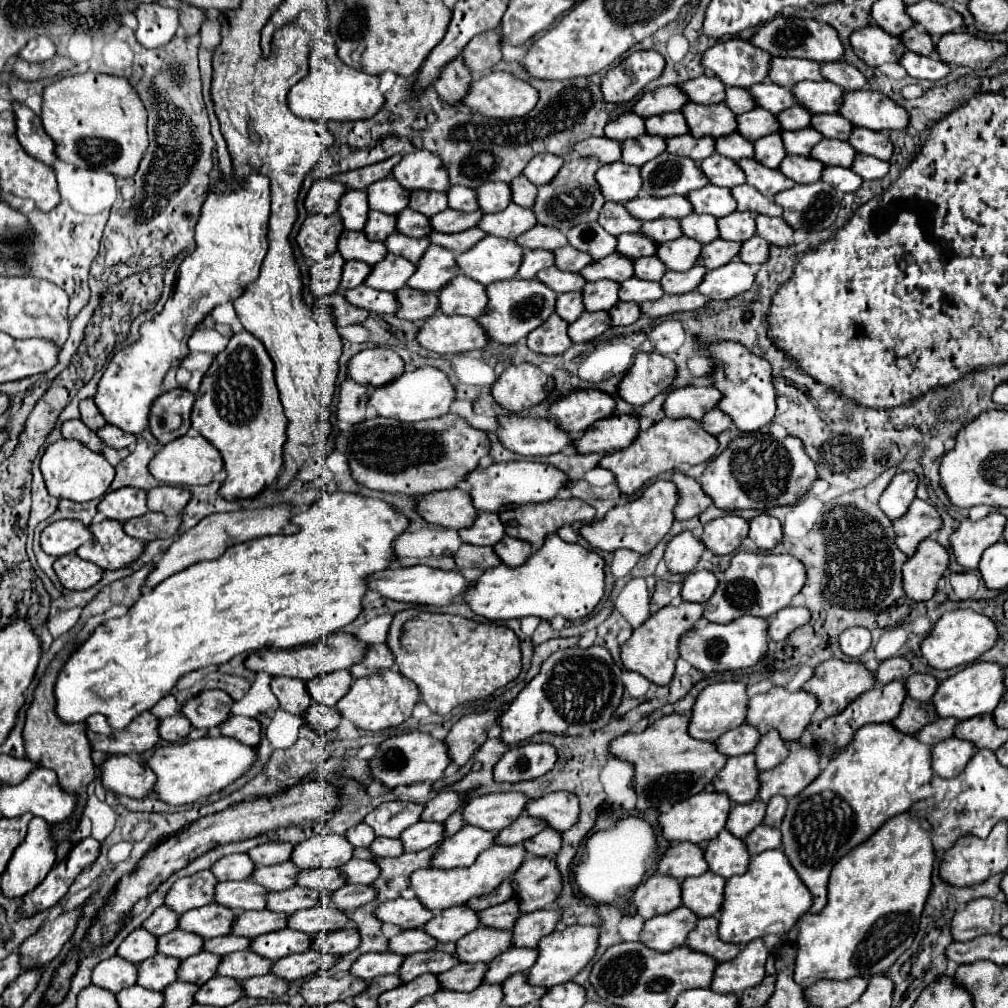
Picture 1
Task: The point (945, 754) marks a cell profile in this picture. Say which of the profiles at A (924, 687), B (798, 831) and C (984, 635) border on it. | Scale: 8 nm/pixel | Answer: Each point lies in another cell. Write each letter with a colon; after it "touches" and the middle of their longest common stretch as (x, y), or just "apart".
A: apart
B: touches (931, 761)
C: apart

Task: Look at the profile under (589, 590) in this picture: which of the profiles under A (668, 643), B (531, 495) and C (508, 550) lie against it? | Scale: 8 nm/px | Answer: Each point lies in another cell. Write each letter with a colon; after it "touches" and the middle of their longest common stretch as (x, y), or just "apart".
A: apart
B: apart
C: touches (518, 565)

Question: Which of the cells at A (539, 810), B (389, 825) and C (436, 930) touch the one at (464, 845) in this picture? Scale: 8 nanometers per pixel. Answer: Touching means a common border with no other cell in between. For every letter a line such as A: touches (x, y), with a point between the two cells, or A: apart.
A: apart
B: apart
C: apart

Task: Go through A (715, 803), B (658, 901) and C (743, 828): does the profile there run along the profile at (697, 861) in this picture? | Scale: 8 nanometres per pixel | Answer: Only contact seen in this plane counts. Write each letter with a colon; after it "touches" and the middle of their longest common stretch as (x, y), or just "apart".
A: touches (688, 841)
B: touches (667, 875)
C: apart

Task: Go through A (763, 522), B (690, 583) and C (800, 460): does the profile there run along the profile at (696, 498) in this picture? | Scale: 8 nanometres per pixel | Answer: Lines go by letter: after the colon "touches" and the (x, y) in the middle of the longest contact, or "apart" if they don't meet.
A: apart
B: apart
C: touches (705, 493)

